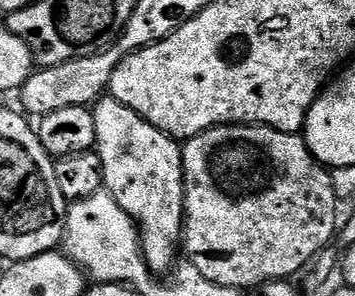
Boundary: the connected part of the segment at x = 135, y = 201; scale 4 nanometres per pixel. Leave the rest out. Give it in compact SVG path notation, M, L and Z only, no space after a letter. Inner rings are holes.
M111 98L97 100L92 117L96 123L94 151L102 162L104 188L114 198L114 202L118 202L122 210L126 210L128 217L136 221L140 233L139 251L148 268L154 274L169 273L177 261L184 230L184 153L181 145L138 114L134 114L134 110Z

